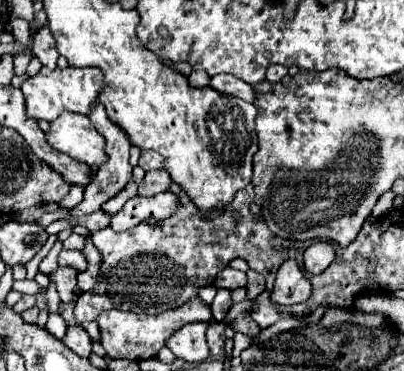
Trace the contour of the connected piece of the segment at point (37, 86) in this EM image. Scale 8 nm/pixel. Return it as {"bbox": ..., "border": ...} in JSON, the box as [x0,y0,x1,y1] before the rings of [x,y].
{"bbox":[21,67,105,121],"border":[[[41,67],[41,71],[35,77],[29,77],[23,83],[21,91],[23,91],[25,101],[27,101],[27,115],[29,117],[53,121],[53,119],[59,117],[59,113],[63,109],[71,111],[71,113],[89,115],[91,105],[99,99],[101,85],[105,85],[103,83],[103,73],[97,67],[85,67],[85,69],[77,69],[77,67],[65,67],[65,69]]]}

